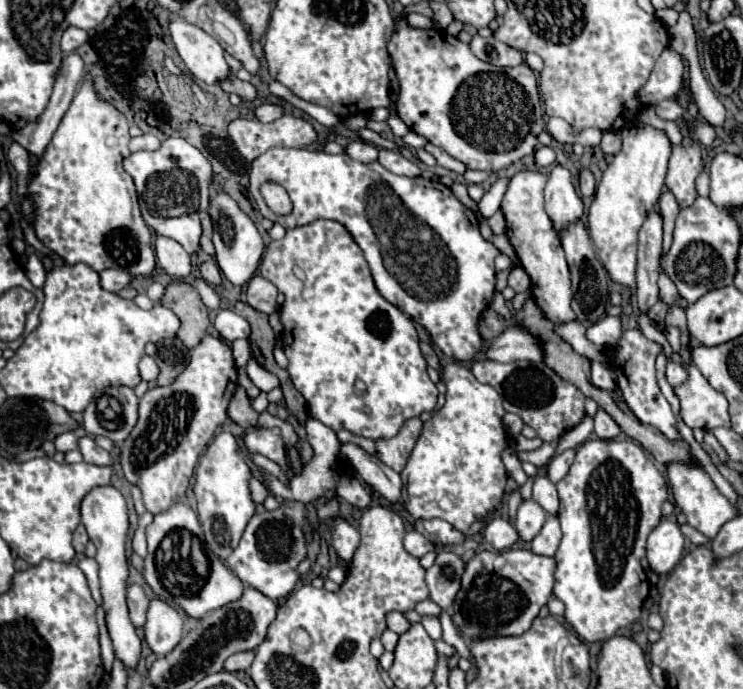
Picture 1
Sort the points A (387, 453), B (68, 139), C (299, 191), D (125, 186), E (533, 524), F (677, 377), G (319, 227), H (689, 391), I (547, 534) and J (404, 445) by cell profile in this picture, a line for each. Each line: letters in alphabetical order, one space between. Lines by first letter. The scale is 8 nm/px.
A J
B D
C
E
F
G
H
I

